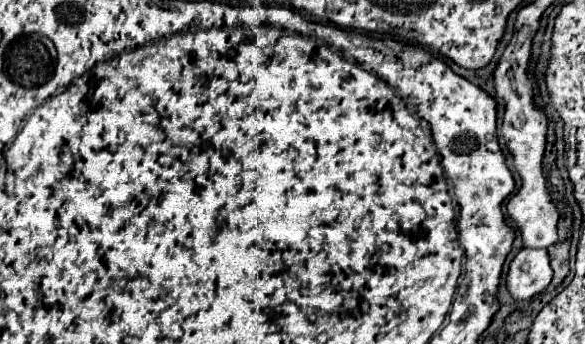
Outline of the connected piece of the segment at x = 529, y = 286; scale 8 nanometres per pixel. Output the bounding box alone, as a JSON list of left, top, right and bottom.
[507,249,553,299]

